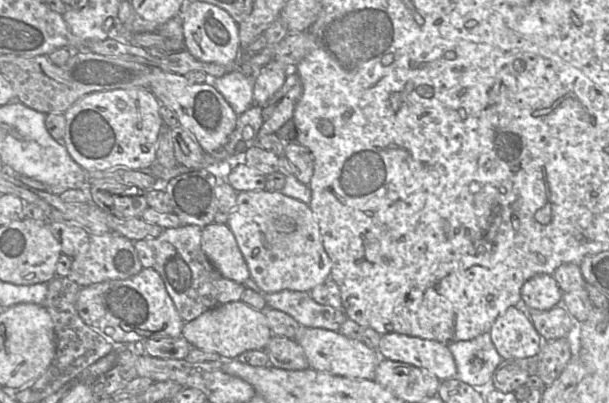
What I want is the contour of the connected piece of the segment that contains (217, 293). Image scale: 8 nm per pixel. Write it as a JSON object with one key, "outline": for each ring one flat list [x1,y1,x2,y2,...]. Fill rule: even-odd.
{"outline":[[182,225,179,228,164,229,156,238,147,238,134,242,134,247,143,268,152,268,161,276,166,290,184,322,192,321,207,310,219,305,241,301,245,287,222,276,210,263,201,247,202,228,196,225]]}

